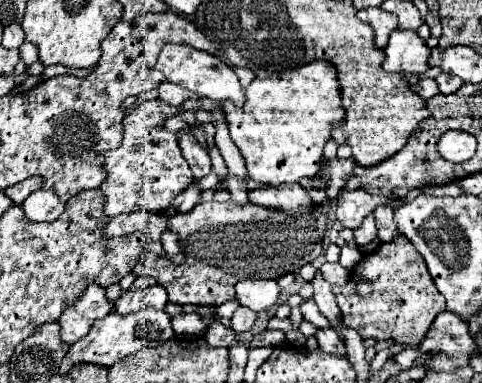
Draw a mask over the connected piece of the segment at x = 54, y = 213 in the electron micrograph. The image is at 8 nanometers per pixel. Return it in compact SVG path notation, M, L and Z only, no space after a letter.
M40 189L22 201L22 209L28 221L54 221L64 211L64 203L52 191Z

